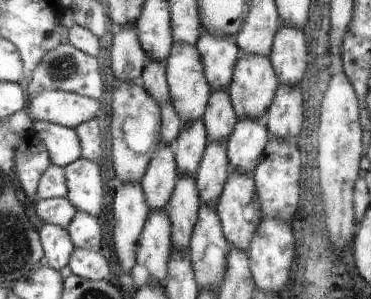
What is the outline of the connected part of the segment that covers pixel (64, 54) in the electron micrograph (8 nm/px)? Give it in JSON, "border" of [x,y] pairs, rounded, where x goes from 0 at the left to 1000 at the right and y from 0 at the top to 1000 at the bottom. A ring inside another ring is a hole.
{"border":[[[181,137],[164,144],[159,157],[132,174],[111,204],[108,224],[97,231],[94,254],[84,278],[73,284],[67,308],[73,324],[94,324],[116,304],[170,301],[197,308],[251,328],[256,338],[278,334],[278,278],[272,278],[272,251],[261,237],[261,204],[245,197],[232,177],[224,177],[205,154],[194,154]]]}

